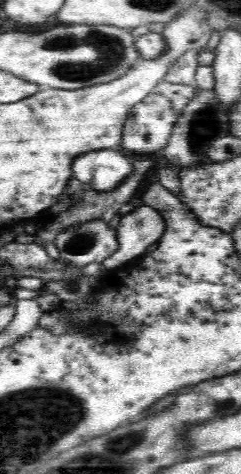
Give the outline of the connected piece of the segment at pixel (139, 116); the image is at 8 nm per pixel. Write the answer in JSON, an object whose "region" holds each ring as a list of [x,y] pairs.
{"region":[[[161,81],[142,102],[135,104],[123,126],[120,150],[139,154],[156,153],[163,149],[171,137],[174,125],[180,118],[181,110],[198,93],[196,86],[173,84]]]}

